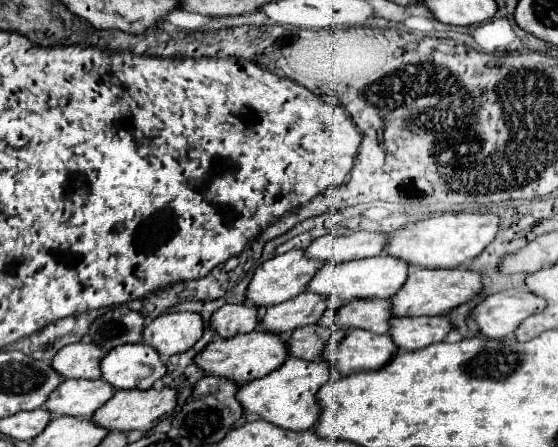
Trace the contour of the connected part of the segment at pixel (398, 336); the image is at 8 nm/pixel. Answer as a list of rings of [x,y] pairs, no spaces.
[[[419,316],[389,320],[389,336],[401,350],[419,350],[429,344],[441,342],[453,326],[443,316]]]

